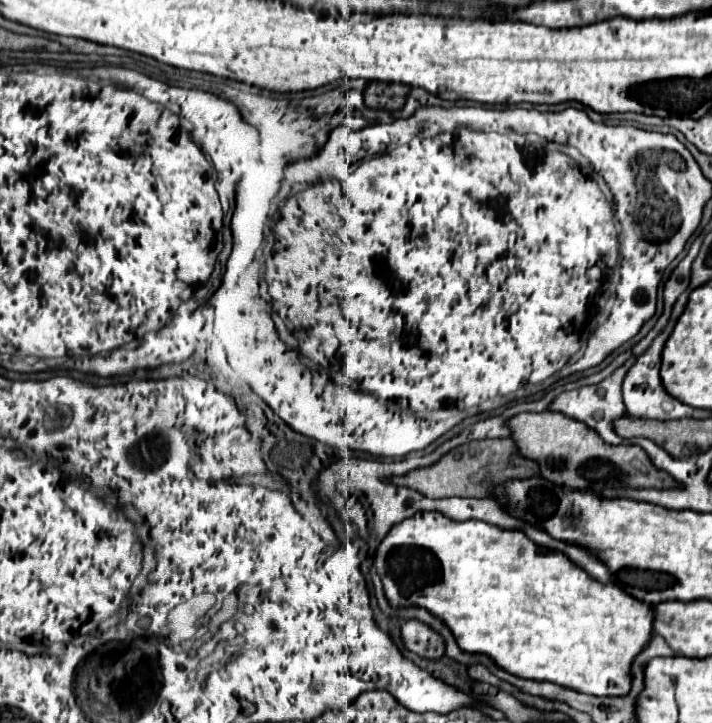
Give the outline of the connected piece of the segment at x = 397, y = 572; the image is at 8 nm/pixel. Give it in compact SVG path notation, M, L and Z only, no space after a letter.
M417 511L413 517L403 519L401 523L393 525L393 529L387 533L387 537L381 541L377 549L377 559L375 559L377 571L383 581L385 595L393 607L399 605L419 605L441 617L449 629L453 631L459 647L467 653L487 653L489 657L495 659L495 663L503 669L507 669L513 675L525 677L525 679L537 679L537 681L551 681L559 683L571 689L577 689L579 693L595 695L595 697L623 697L625 693L631 691L631 681L633 681L633 659L649 645L653 637L653 605L645 605L629 593L621 591L621 587L613 583L599 583L593 579L589 573L585 573L579 565L575 565L569 557L565 557L559 551L545 549L535 545L523 531L519 529L497 529L497 525L489 525L485 521L463 521L457 523L437 511Z

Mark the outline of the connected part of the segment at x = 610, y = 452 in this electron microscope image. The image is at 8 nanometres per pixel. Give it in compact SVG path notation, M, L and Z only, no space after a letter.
M543 411L543 413L519 413L509 419L509 427L513 429L513 439L521 455L539 461L541 475L547 481L575 489L575 491L593 491L601 493L605 485L609 489L677 489L681 487L679 481L669 477L665 471L657 469L649 455L641 447L633 445L607 445L589 429L581 425L581 421L573 421L557 411Z

